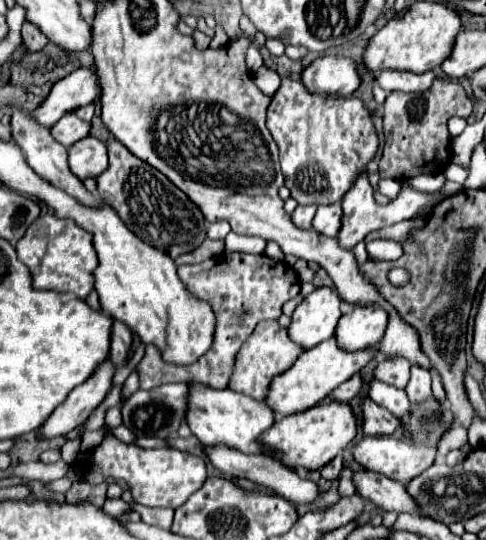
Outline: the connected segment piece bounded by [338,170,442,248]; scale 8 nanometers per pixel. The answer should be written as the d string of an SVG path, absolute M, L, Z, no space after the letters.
M364 170L358 180L354 182L354 186L344 194L342 198L342 210L344 210L344 218L342 218L342 228L338 232L338 240L342 246L348 246L348 248L354 248L360 240L364 240L372 230L378 230L378 228L384 228L384 226L390 226L390 224L396 224L396 222L402 222L402 220L408 220L412 218L418 208L432 208L434 204L438 204L442 200L442 196L438 194L422 194L422 192L416 192L412 190L410 192L410 206L406 208L386 208L386 206L376 206L374 198L372 198L372 186L370 186L370 180L368 180L368 172Z

